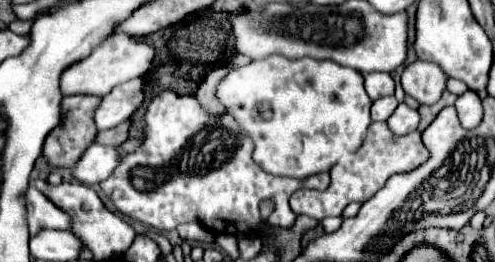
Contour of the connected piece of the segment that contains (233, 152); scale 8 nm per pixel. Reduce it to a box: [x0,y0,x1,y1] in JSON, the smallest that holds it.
[100,90,330,234]

